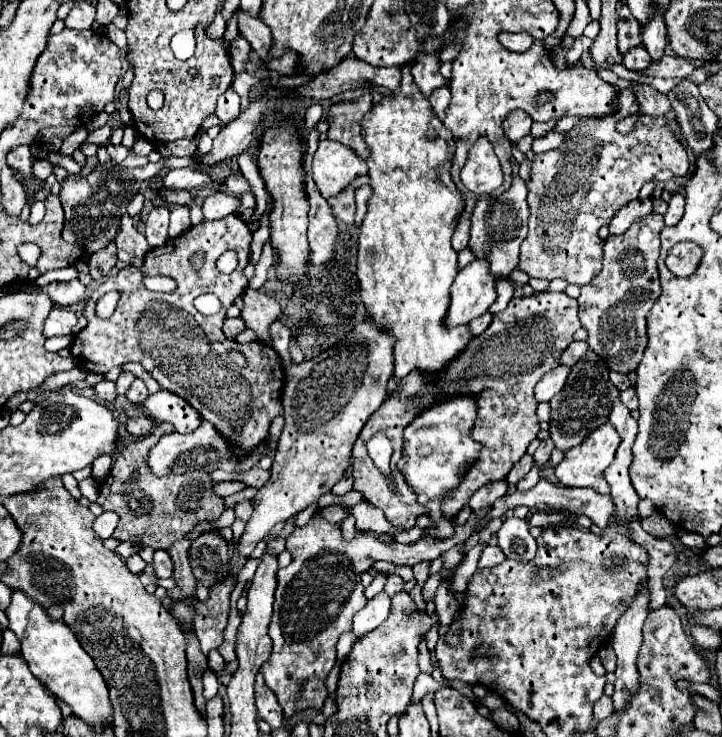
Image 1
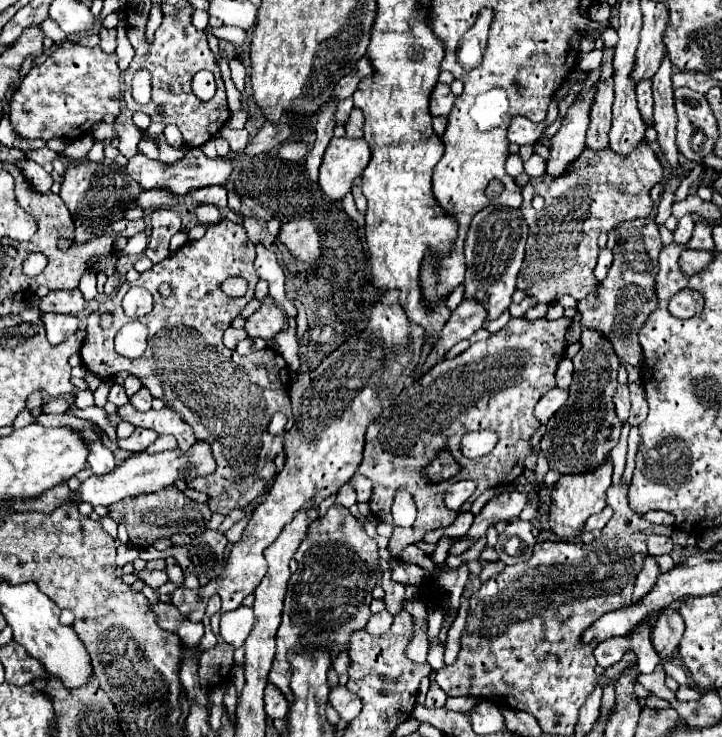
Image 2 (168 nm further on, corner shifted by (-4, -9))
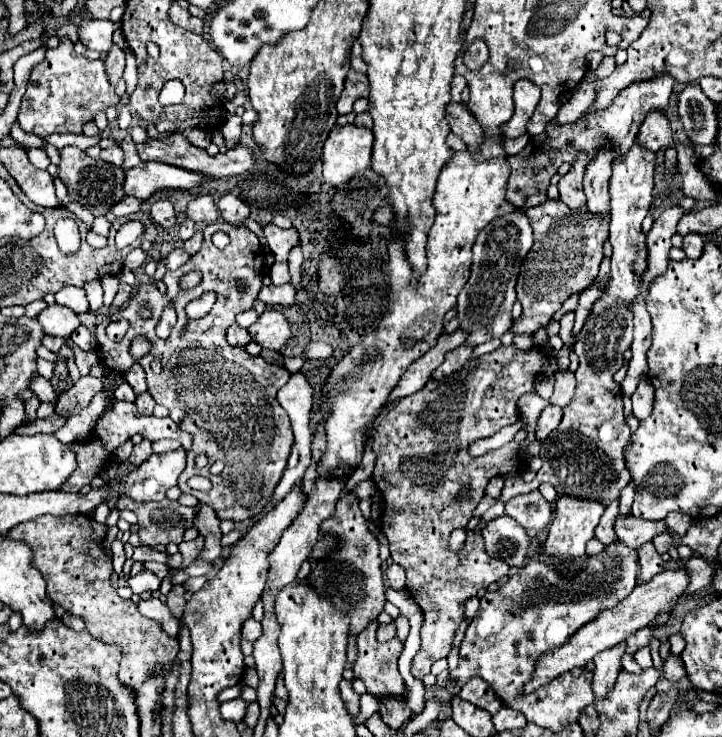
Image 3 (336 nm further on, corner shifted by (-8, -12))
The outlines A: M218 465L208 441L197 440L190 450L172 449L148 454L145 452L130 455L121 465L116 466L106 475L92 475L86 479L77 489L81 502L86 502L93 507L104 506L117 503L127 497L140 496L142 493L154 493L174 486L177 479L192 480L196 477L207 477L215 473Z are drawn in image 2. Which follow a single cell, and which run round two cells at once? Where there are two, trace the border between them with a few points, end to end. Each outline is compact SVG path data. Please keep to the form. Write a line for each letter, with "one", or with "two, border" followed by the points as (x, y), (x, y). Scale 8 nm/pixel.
A: one

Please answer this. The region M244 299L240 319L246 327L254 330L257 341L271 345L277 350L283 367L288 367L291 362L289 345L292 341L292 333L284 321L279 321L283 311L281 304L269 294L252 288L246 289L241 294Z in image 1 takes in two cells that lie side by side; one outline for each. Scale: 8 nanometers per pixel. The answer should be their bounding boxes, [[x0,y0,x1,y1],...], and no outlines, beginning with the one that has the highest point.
[[240,288,281,345],[269,319,292,367]]

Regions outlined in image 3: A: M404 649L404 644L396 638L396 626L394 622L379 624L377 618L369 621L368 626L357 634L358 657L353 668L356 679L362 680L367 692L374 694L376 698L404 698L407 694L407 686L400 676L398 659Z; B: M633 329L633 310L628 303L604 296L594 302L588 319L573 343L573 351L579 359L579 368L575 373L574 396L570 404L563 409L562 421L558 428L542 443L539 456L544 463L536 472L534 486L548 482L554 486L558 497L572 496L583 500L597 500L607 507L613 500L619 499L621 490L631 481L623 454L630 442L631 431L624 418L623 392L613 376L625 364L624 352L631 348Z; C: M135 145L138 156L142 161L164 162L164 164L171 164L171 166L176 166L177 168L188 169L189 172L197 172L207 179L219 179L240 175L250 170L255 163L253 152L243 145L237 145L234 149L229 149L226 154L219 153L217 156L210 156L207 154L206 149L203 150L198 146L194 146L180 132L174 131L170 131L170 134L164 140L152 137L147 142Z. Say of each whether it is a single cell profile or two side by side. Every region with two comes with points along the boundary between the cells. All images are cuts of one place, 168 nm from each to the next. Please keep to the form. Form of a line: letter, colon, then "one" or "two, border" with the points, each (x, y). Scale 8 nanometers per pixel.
A: two, border (379, 624), (376, 628), (376, 637), (380, 641), (386, 641), (395, 637)
B: one
C: one

